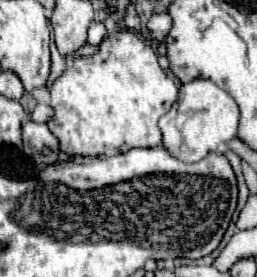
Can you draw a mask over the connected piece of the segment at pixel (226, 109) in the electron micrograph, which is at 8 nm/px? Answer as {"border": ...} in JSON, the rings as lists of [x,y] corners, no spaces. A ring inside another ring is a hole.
{"border":[[[192,80],[188,84],[182,84],[178,102],[160,118],[158,126],[164,136],[162,146],[184,162],[198,162],[208,152],[218,150],[232,138],[236,138],[238,118],[238,104],[226,90],[218,88],[210,80]]]}

